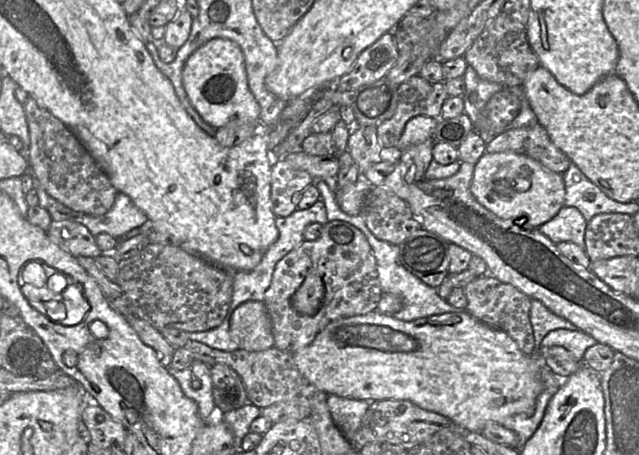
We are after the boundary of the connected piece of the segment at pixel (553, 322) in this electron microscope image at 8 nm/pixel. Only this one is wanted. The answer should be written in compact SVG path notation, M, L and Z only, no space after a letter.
M531 298L529 318L533 329L536 352L530 355L538 355L541 342L550 331L556 329L579 330L568 320L550 311L537 299Z

